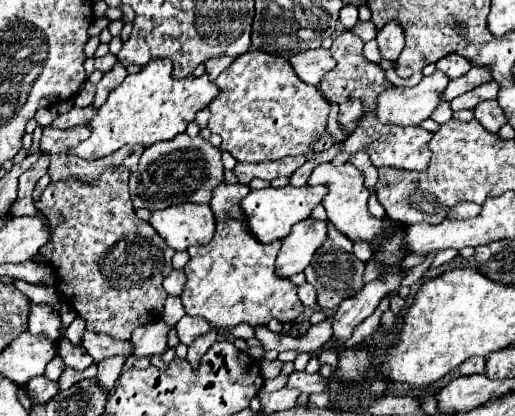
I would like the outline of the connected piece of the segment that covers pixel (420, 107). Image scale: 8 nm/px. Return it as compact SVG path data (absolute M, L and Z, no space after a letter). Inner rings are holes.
M440 71L424 77L414 87L388 87L378 95L376 119L400 127L420 125L442 103L440 93L448 85L448 77Z

